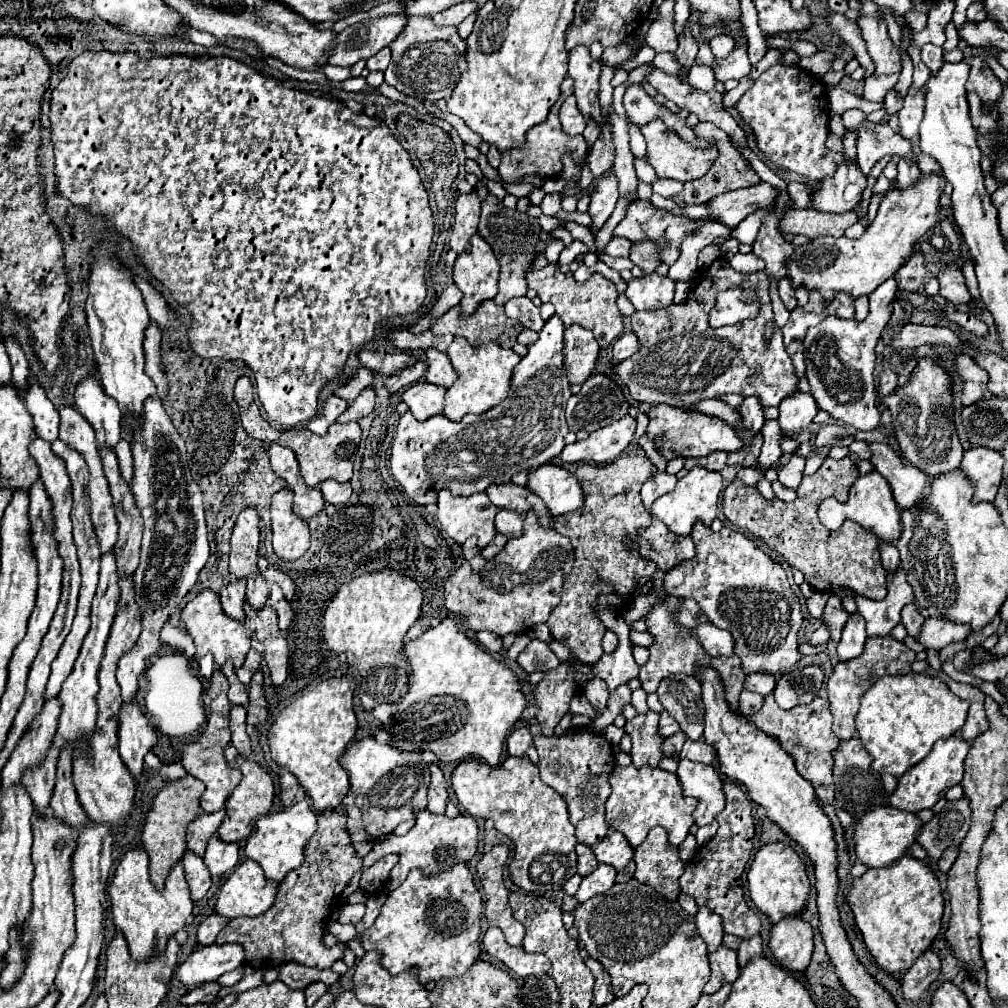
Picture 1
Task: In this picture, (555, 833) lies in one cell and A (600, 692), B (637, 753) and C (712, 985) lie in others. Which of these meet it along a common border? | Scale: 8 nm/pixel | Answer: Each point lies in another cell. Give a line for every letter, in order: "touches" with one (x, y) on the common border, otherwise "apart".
A: apart
B: apart
C: apart

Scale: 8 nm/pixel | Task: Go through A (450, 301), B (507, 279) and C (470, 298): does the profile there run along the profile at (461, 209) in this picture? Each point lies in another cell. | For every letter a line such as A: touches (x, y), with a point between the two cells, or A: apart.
A: apart
B: touches (479, 216)
C: touches (469, 244)

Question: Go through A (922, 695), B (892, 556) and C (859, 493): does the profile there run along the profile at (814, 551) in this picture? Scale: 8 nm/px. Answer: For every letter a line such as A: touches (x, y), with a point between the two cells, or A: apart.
A: apart
B: touches (880, 559)
C: touches (847, 518)

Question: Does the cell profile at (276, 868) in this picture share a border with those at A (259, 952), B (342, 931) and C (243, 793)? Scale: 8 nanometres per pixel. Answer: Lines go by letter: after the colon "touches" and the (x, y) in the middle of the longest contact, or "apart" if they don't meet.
A: touches (303, 849)
B: apart
C: touches (254, 824)

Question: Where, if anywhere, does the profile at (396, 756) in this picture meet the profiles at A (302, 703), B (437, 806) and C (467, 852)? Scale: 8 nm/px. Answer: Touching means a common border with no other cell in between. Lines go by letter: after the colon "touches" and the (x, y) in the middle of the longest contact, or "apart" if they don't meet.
A: touches (343, 766)
B: touches (428, 785)
C: touches (416, 809)

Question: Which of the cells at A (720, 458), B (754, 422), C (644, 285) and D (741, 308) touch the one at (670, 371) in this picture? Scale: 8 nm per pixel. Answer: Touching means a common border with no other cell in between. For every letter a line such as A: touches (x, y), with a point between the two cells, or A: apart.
A: apart
B: touches (758, 396)
C: touches (653, 309)
D: touches (741, 320)

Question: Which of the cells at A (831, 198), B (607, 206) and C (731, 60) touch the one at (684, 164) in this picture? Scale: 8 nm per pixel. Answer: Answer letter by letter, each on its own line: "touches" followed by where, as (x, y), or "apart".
A: apart
B: apart
C: apart

